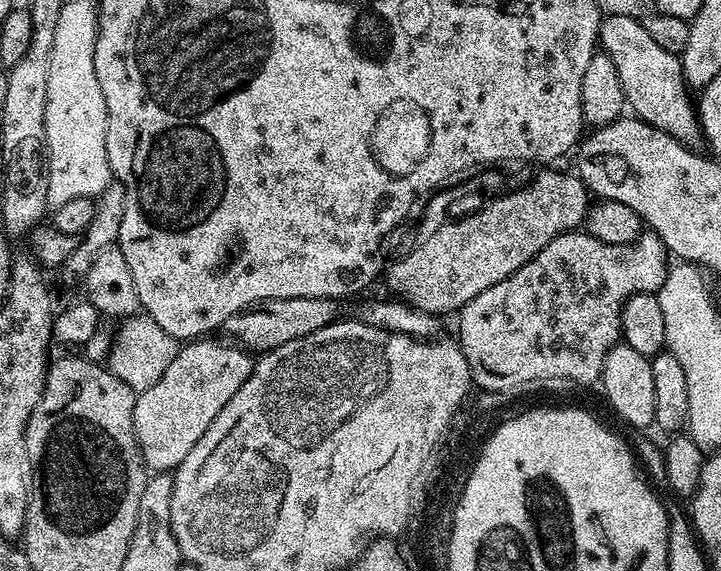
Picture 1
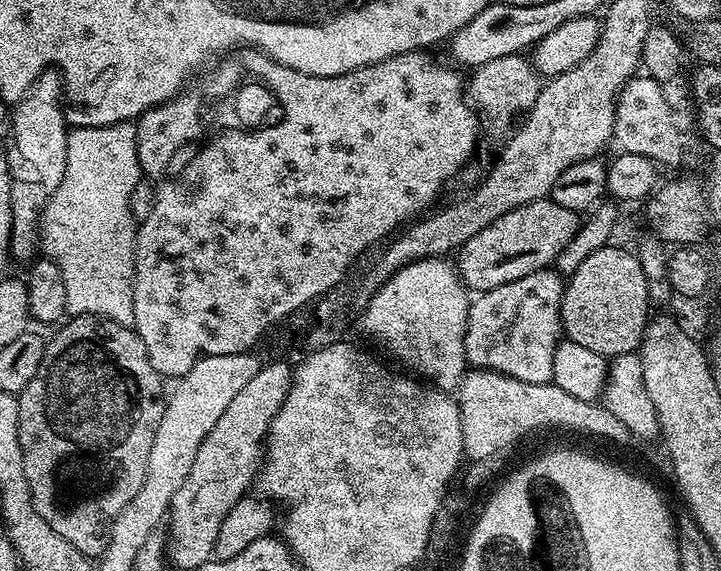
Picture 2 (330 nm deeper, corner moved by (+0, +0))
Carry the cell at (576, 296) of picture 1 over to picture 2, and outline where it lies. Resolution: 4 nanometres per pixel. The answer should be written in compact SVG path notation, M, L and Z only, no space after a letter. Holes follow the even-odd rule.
M551 267L526 274L518 282L506 282L489 292L481 292L471 301L465 330L465 358L472 368L487 368L522 382L551 384L554 374L554 350L560 345L560 307L564 297L565 277Z

